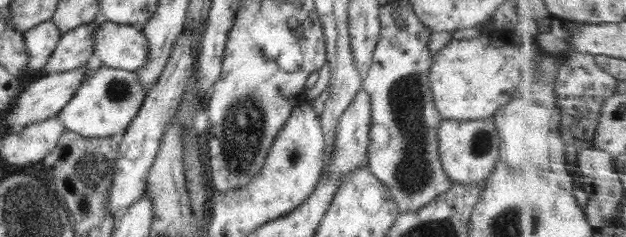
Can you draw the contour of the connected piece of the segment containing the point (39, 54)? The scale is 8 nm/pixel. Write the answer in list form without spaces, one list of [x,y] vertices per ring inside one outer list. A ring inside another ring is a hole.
[[[51,20],[32,27],[23,34],[28,53],[27,74],[47,65],[62,35]]]

